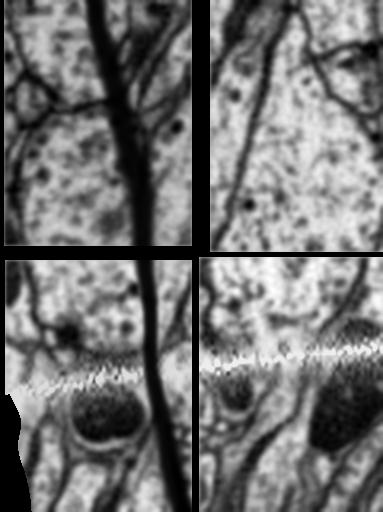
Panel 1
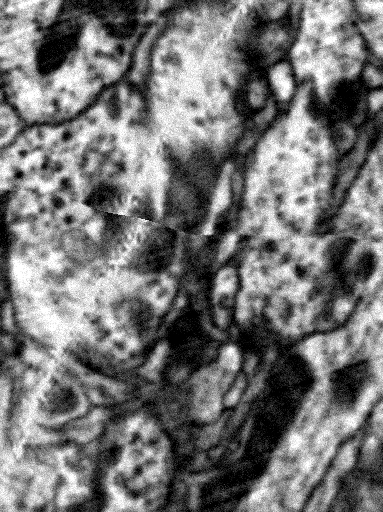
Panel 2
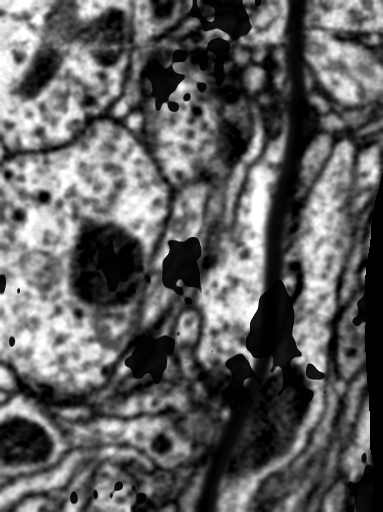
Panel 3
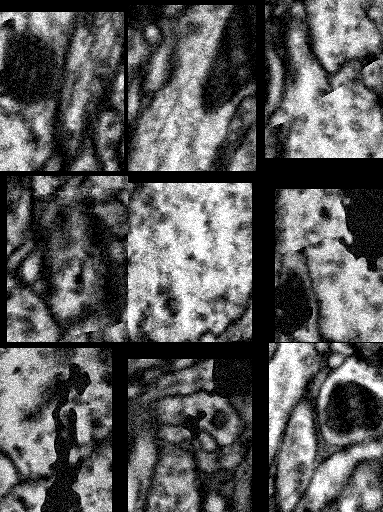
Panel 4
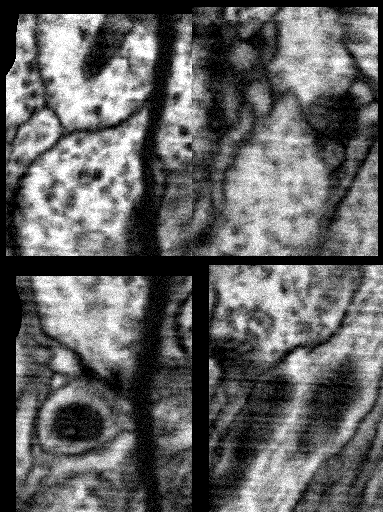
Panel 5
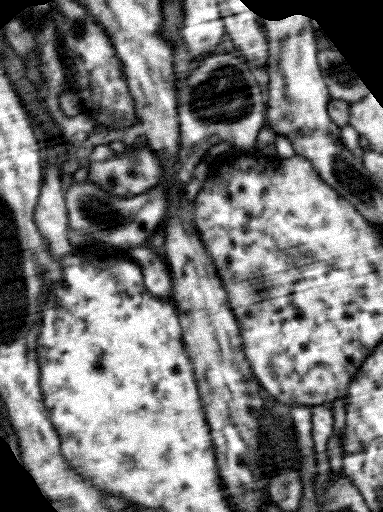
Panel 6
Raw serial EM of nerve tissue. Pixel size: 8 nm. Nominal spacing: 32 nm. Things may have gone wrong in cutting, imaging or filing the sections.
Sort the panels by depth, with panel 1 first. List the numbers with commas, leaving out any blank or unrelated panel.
1, 6, 4, 3, 5, 2

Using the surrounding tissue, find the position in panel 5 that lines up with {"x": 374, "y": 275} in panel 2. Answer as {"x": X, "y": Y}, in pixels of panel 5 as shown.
{"x": 360, "y": 290}

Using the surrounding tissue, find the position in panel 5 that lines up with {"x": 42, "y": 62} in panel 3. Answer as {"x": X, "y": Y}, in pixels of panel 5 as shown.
{"x": 105, "y": 40}

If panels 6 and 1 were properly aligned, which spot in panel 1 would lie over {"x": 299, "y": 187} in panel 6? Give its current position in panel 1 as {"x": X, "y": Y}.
{"x": 57, "y": 298}

